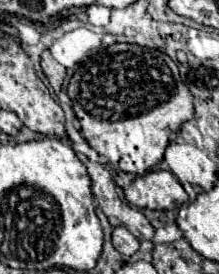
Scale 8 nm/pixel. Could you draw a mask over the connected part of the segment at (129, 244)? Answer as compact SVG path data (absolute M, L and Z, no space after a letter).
M116 227L114 229L114 233L112 233L112 243L114 243L114 247L122 253L122 255L126 255L126 257L132 257L136 251L138 251L138 239L128 231L128 229L124 229L124 227Z

